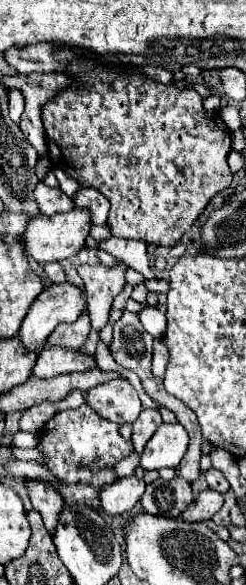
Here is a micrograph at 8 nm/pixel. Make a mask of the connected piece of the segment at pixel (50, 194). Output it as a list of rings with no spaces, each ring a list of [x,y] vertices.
[[[43,183],[35,187],[35,201],[41,209],[43,215],[53,215],[53,213],[65,213],[73,209],[73,199],[67,197],[61,189],[51,189]]]

